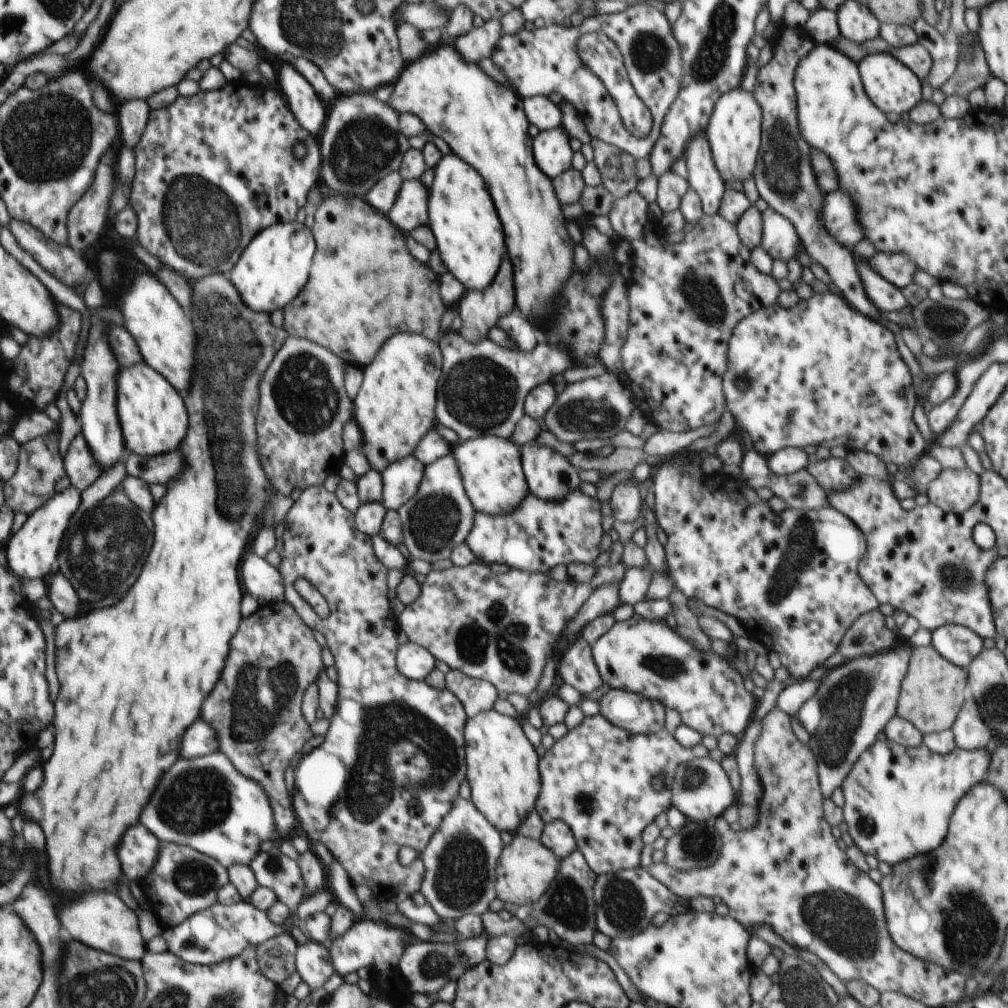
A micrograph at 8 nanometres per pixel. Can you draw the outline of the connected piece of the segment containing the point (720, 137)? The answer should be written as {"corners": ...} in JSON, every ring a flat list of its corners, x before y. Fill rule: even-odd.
{"corners":[[740,86,723,94,716,101,704,135,710,143,715,165,725,182,727,180,743,182,754,174,761,152,762,119,763,110,753,92,745,91]]}

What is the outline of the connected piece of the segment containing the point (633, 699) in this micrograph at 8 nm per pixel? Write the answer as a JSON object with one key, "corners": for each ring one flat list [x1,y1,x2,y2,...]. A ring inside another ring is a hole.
{"corners":[[611,688,598,703,604,718,632,734,654,734,665,728,665,706,638,693]]}

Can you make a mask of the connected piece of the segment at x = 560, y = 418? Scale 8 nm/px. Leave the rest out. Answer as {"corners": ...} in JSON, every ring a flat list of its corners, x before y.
{"corners":[[604,373,599,377,590,377,569,384,557,395,555,403,548,409,541,422,548,426,550,432,562,442,578,442,579,440,596,440,596,438,612,438,626,428,626,423,635,409,631,388,626,381,612,373]]}

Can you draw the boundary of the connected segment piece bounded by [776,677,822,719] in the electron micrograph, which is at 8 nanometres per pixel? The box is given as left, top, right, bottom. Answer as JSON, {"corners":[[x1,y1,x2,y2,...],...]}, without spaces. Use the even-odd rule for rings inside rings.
{"corners":[[820,677,802,680,784,687,783,691,778,695,776,707,786,712,787,715,796,716,799,719,801,706,816,694,821,685,821,680]]}

